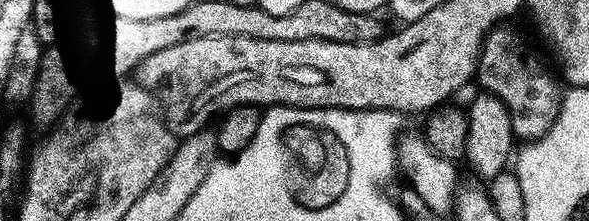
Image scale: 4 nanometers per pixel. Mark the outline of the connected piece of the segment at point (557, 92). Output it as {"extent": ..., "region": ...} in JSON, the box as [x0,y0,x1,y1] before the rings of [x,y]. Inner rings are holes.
{"extent":[478,26,562,142],"region":[[[497,26],[488,33],[480,47],[478,78],[485,93],[491,94],[504,105],[512,122],[512,135],[521,141],[531,142],[548,131],[560,112],[562,88],[552,81],[552,76],[536,60],[524,53],[524,44],[508,26]]]}

